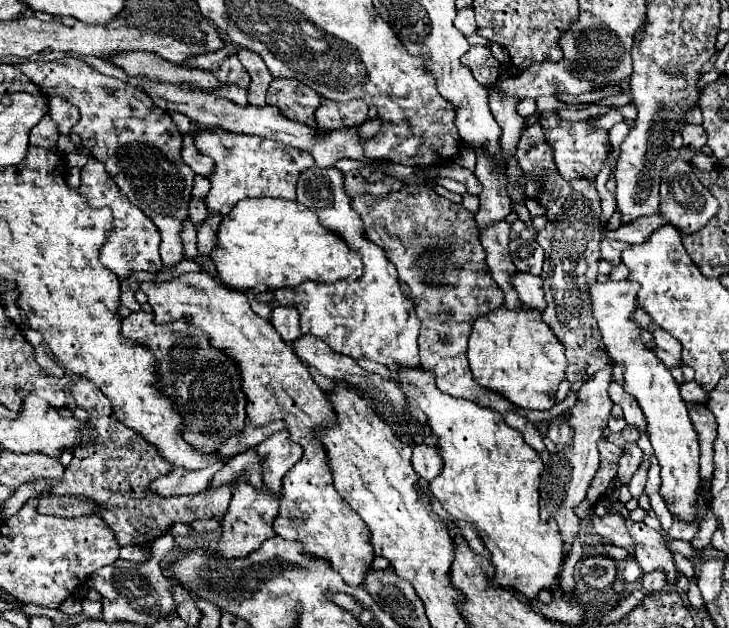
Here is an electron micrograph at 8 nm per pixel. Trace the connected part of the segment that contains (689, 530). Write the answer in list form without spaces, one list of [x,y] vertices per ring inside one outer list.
[[[674,520],[668,536],[676,538],[676,540],[686,540],[690,542],[694,536],[698,534],[698,526],[696,524],[690,524],[690,522],[682,522],[682,520]]]

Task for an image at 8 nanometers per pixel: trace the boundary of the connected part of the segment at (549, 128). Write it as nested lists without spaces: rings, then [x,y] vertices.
[[[554,110],[542,112],[538,124],[544,128],[544,140],[552,148],[556,170],[564,180],[574,180],[574,178],[588,178],[596,180],[598,172],[602,170],[602,164],[606,162],[610,154],[610,140],[608,140],[608,130],[596,128],[590,122],[566,122],[558,116]]]

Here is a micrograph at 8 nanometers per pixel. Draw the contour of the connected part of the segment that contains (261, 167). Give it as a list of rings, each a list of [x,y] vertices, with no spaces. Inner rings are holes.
[[[200,128],[196,132],[196,148],[216,162],[216,172],[210,182],[212,188],[206,196],[206,206],[210,212],[220,212],[226,216],[238,200],[244,198],[284,198],[296,200],[298,176],[314,166],[314,158],[298,148],[288,148],[276,140],[224,132],[220,128]]]

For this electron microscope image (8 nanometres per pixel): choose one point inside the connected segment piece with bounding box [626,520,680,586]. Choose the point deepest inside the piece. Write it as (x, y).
(652, 553)

